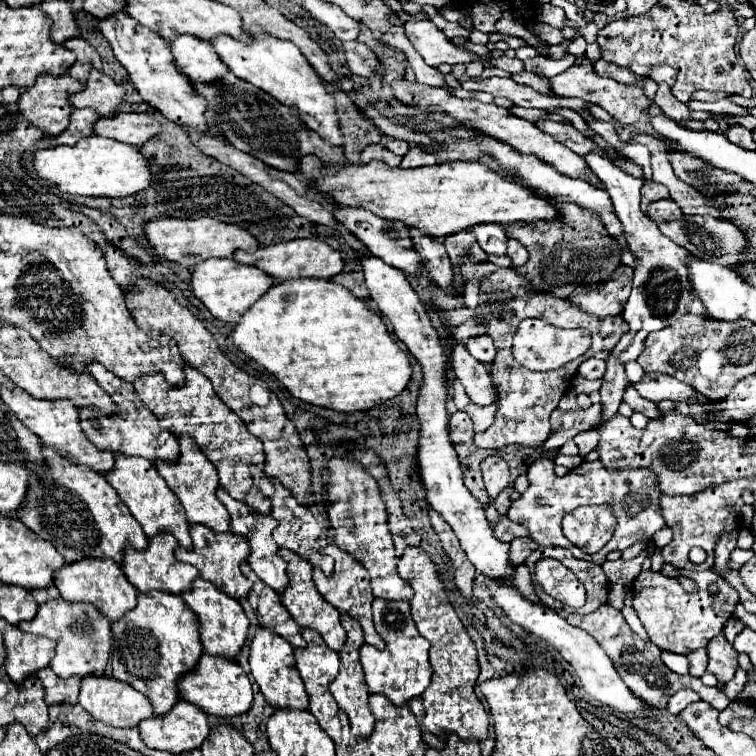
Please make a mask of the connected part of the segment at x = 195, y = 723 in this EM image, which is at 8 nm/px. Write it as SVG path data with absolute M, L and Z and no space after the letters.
M178 701L172 707L172 711L162 715L162 717L144 719L138 725L138 729L140 729L140 737L146 743L146 747L152 747L152 749L158 749L158 751L168 751L168 753L184 753L184 751L198 749L210 733L206 713L192 707L190 703L184 703L184 701Z

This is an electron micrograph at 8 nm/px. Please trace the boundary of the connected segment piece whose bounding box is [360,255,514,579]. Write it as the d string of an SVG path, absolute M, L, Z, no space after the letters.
M360 255L362 269L366 275L366 285L370 297L376 301L382 315L392 323L394 335L408 347L422 367L424 379L418 391L416 415L420 423L418 435L418 465L420 477L426 489L428 505L452 527L460 545L478 573L492 579L512 579L514 565L508 561L508 543L498 541L492 535L492 527L484 517L484 507L472 497L472 493L462 483L462 467L456 455L456 449L448 437L448 377L446 377L446 355L438 329L432 325L424 303L418 299L416 291L406 281L406 275L400 269L384 265L382 259L374 255Z

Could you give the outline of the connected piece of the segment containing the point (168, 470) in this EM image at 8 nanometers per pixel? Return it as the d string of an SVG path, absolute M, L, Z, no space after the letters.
M180 437L180 459L176 463L154 463L170 491L178 497L186 511L188 525L204 525L210 527L216 533L226 533L230 527L230 515L226 507L218 501L216 489L218 489L218 473L214 465L202 455L200 447L190 437Z

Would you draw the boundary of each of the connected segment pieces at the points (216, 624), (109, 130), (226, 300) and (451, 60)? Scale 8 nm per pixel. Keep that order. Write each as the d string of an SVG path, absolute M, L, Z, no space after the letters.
M200 577L194 581L192 591L184 593L182 599L196 613L196 617L200 621L200 639L204 645L204 653L214 655L214 657L236 659L242 651L242 645L248 637L248 627L250 627L250 621L248 621L244 609L240 607L240 603Z
M118 113L114 117L102 117L94 125L96 135L124 141L132 147L144 145L158 131L158 121L146 113Z
M206 259L204 263L198 263L196 269L192 269L190 279L194 295L204 303L204 307L212 313L212 317L218 317L226 323L236 323L238 317L264 295L274 285L274 279L260 271L258 267L236 263L234 259Z
M426 19L408 21L404 25L404 29L406 29L406 37L414 45L414 49L422 55L422 59L430 67L440 67L442 63L448 63L448 65L464 63L464 65L468 65L468 63L484 61L482 57L478 57L476 53L470 53L464 47L456 47L450 39L444 37L444 33L438 27L434 27Z

